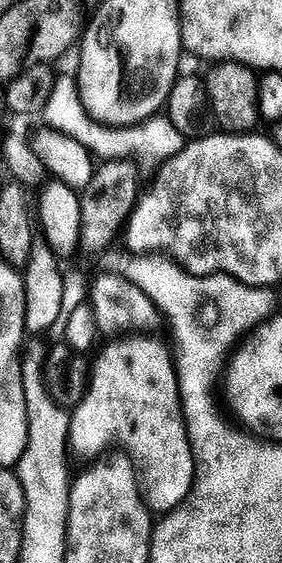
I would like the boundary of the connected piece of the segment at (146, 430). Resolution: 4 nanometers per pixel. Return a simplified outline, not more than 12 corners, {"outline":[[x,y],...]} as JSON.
{"outline":[[112,338],[73,411],[70,448],[151,447],[152,512],[197,486],[177,359]]}

